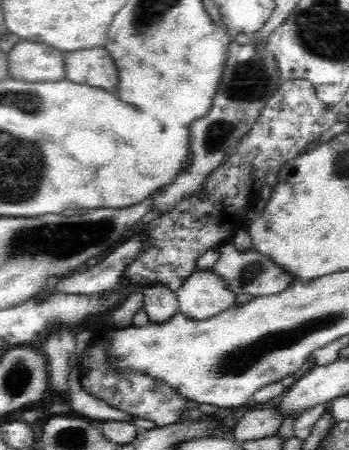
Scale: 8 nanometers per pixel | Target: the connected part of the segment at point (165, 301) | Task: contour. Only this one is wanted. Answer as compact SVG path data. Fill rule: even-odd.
M148 285L143 291L143 310L150 322L167 322L178 313L176 292L159 285Z

